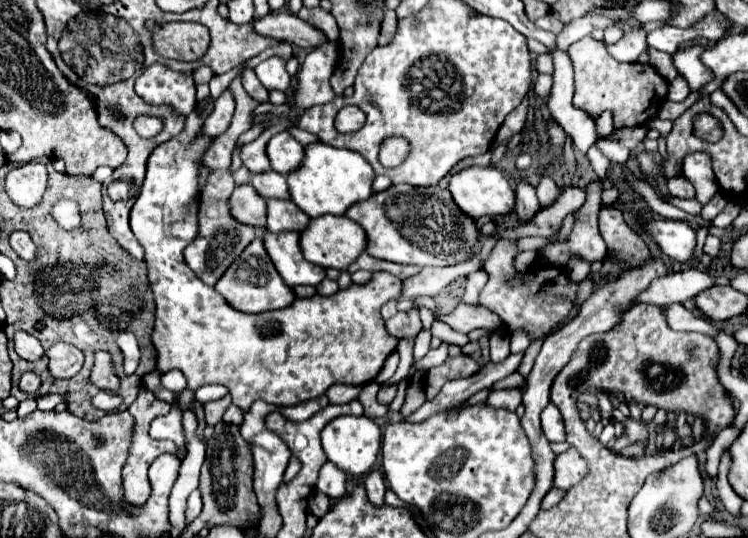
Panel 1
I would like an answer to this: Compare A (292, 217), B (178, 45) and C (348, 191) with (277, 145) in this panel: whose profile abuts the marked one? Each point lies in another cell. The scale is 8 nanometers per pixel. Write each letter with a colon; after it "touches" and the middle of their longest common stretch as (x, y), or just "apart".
A: apart
B: apart
C: touches (301, 163)

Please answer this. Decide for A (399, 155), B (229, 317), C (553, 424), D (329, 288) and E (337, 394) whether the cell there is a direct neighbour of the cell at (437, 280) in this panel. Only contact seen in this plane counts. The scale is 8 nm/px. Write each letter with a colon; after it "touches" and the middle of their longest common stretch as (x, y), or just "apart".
A: apart
B: touches (403, 290)
C: apart
D: apart
E: apart

